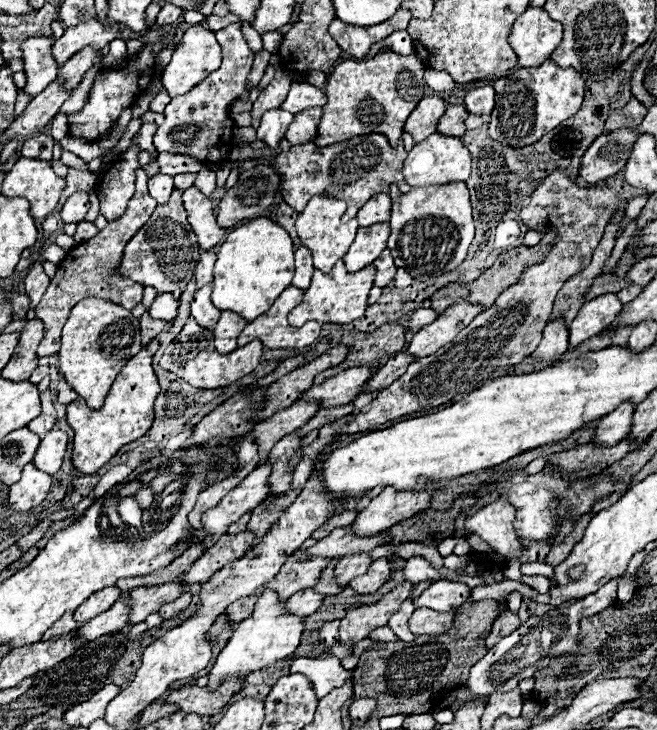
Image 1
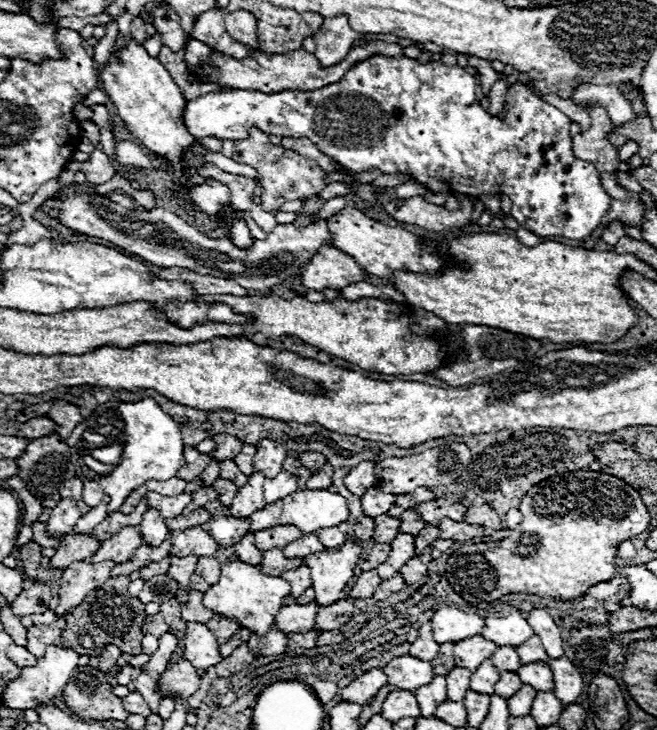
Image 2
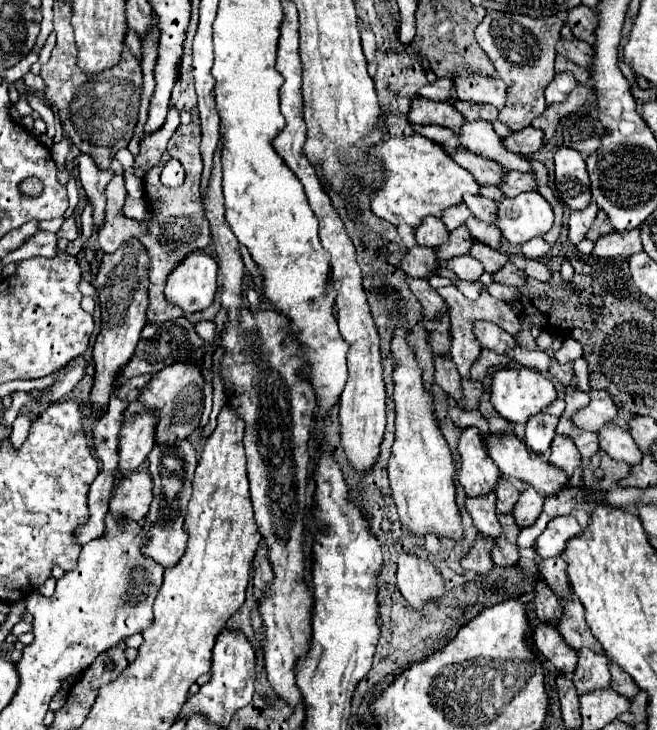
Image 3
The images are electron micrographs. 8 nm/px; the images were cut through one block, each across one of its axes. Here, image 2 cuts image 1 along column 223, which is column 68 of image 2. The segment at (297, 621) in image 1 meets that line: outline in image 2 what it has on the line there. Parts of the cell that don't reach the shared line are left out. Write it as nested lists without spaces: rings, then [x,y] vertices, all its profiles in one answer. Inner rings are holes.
[[[48,646],[42,660],[38,660],[32,668],[22,668],[20,676],[8,684],[2,692],[2,704],[12,710],[36,710],[40,704],[48,704],[50,700],[58,698],[64,686],[68,684],[72,672],[78,666],[78,654],[74,650],[62,648],[62,646]]]

